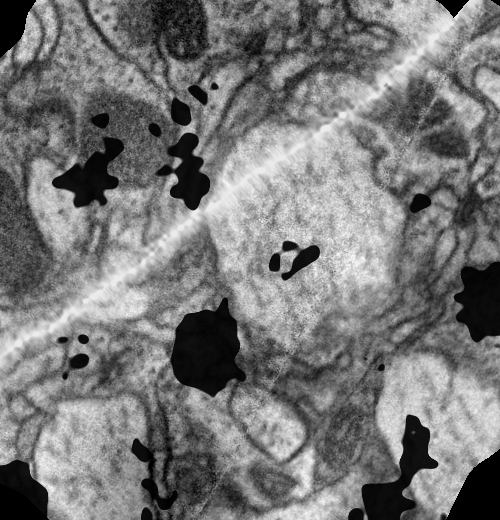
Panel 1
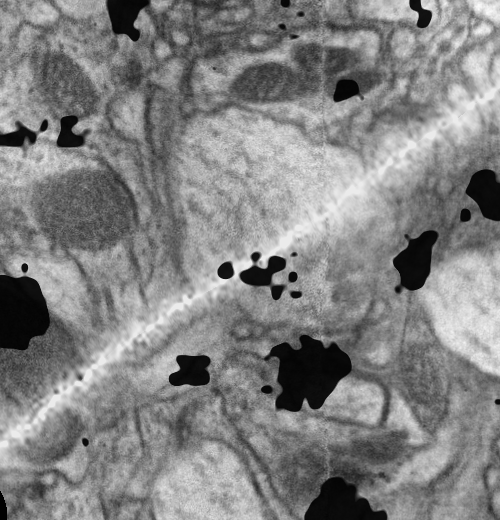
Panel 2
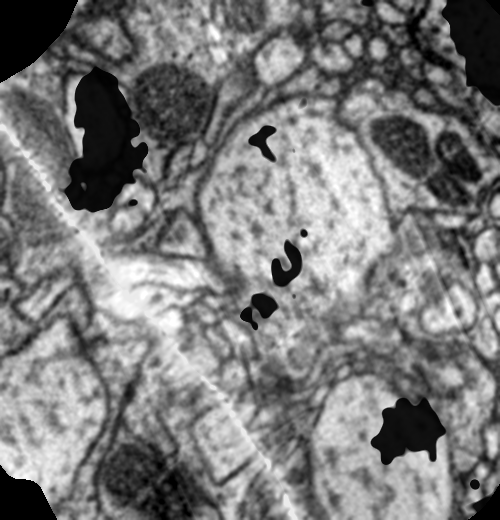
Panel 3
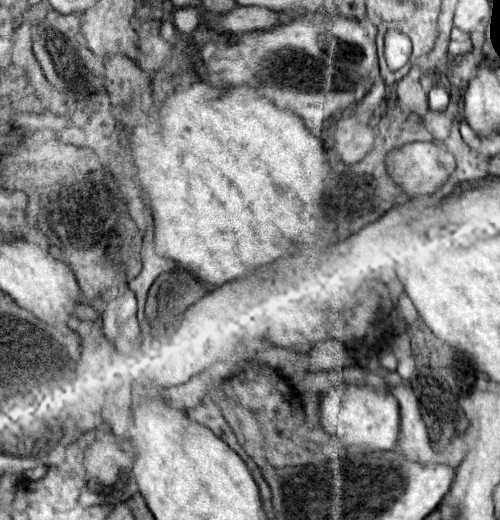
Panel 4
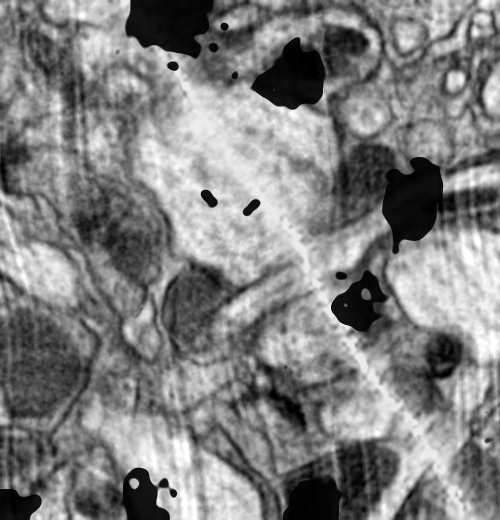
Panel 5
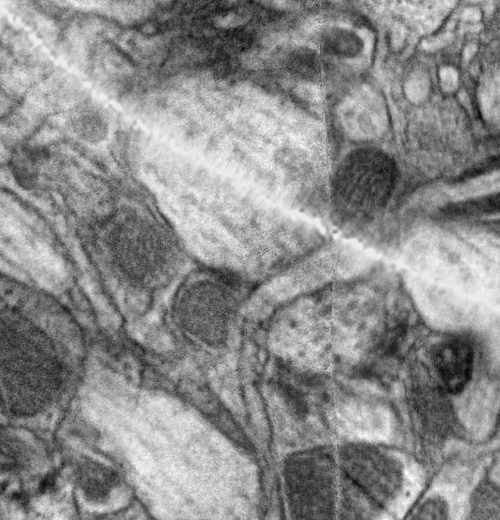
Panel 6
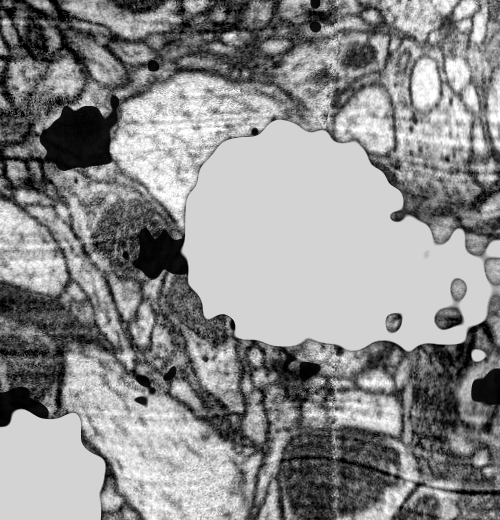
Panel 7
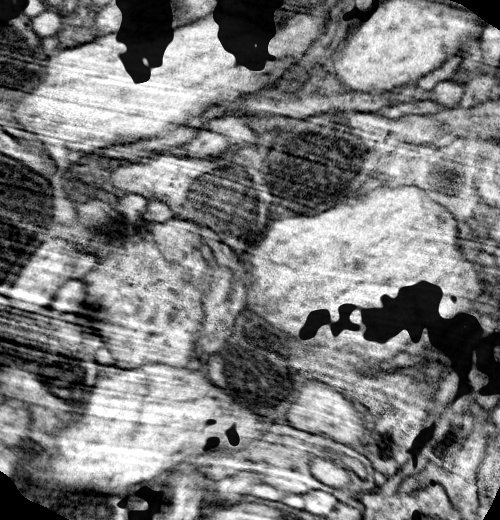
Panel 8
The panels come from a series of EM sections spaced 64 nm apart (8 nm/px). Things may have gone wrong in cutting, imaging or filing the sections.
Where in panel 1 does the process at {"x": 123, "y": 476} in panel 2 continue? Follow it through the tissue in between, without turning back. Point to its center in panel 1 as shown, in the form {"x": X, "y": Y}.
{"x": 44, "y": 394}

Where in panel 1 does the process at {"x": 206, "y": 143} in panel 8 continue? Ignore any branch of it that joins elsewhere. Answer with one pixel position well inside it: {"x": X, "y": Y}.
{"x": 113, "y": 259}

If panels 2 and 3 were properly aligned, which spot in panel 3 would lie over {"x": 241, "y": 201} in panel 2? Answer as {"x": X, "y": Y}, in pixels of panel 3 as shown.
{"x": 280, "y": 211}

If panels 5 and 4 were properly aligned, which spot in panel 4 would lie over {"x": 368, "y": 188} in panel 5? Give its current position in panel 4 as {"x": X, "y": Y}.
{"x": 351, "y": 214}

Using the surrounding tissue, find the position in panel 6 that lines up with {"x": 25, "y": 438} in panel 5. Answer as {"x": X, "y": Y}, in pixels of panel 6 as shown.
{"x": 29, "y": 437}

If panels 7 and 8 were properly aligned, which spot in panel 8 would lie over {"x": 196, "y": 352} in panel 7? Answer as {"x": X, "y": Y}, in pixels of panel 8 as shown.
{"x": 189, "y": 164}

